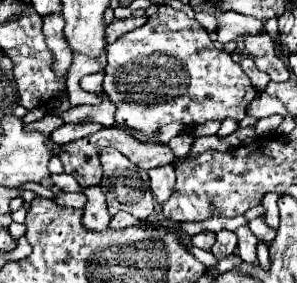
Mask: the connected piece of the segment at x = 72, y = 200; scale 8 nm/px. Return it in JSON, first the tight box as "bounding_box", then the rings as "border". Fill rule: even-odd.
{"bounding_box":[54,193,86,209],"border":[[[60,193],[60,195],[56,195],[54,201],[62,207],[80,207],[82,209],[86,203],[86,197],[82,197],[82,193]]]}

